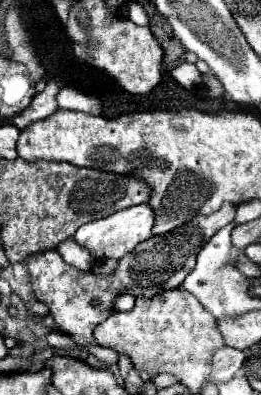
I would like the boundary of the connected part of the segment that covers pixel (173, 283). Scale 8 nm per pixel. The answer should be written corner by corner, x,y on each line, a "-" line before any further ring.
223,203
221,209
211,215
199,215
193,221
187,221
185,225
173,229
171,233
155,235
143,241
143,245
135,247
131,253
127,253
127,257
119,259
115,273
109,277
95,277
93,273
89,273
94,260
73,237
57,247
59,253
53,249
53,251
45,251
41,255
31,255
29,259
25,259
35,297
49,307
49,313
53,315
59,331
69,335
75,341
75,347
61,349
61,351
63,353
69,351
73,357
87,359
89,357
87,345
97,345
93,337
93,329
101,321
105,321
111,313
115,313
113,301
119,295
129,293
133,297
151,299
161,291
179,289
183,283
183,277
187,277
187,273
191,273
191,269
195,267
195,259
199,249
203,247
203,241
207,243
215,235
215,231
231,223
235,219
235,209
237,207
233,203

